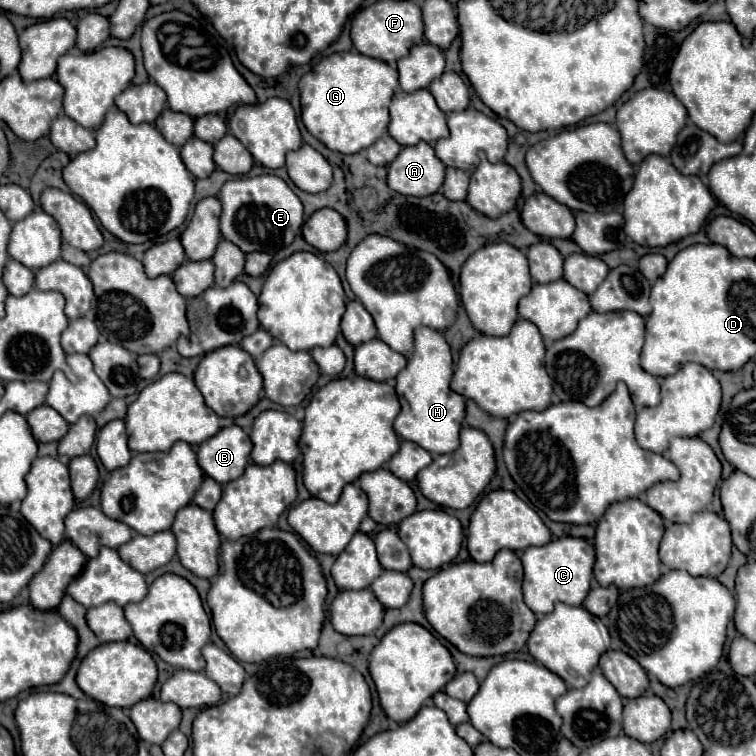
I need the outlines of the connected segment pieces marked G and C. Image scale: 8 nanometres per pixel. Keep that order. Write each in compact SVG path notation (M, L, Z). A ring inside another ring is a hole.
M359 51L333 53L299 81L301 121L307 131L331 151L351 155L373 145L389 125L389 101L397 87L397 73L385 61Z
M561 537L551 541L543 547L529 547L525 549L523 557L523 597L527 607L535 615L551 613L553 603L561 601L567 605L581 605L587 597L593 579L593 563L595 563L595 549L589 541L577 537Z

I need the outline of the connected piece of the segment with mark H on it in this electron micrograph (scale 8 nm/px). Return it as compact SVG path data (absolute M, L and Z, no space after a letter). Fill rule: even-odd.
M431 327L415 329L415 353L407 367L397 375L397 397L401 411L393 423L399 437L417 443L429 453L451 453L459 447L459 431L465 417L465 399L449 389L453 377L451 349L441 331Z

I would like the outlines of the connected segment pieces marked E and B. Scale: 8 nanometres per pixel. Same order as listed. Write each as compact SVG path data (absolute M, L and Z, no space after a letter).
M275 175L229 179L219 191L219 201L223 205L221 235L243 253L263 251L273 255L287 247L299 235L303 225L303 205L299 197L283 179Z
M231 425L197 447L197 461L205 475L223 485L243 473L249 463L249 453L249 435L241 427Z

